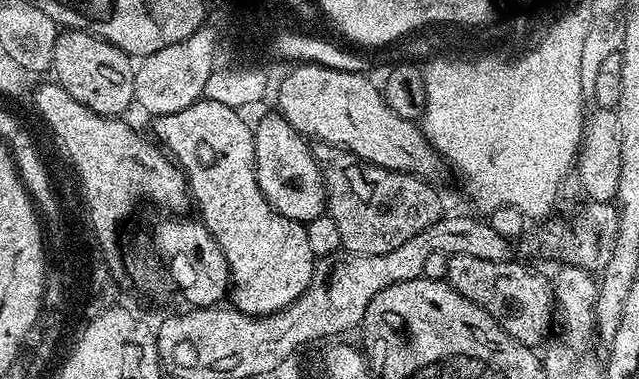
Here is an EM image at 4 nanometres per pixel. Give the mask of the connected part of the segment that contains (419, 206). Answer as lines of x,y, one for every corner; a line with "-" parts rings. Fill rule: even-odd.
319,143
313,152
327,188
326,212
337,223
341,246
348,253
385,255
444,216
443,201
432,182
412,173
377,167
337,145

